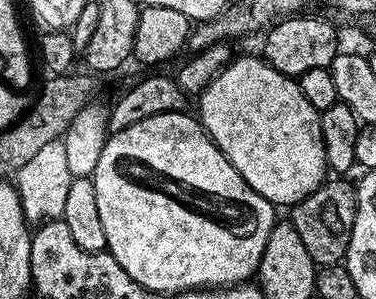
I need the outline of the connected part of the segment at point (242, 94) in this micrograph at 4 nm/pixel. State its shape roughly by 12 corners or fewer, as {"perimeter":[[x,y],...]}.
{"perimeter":[[262,57],[231,61],[197,117],[276,208],[329,174],[320,111]]}

